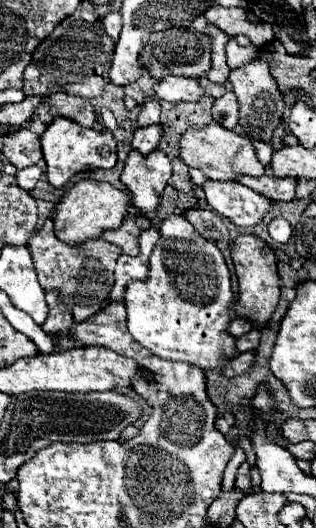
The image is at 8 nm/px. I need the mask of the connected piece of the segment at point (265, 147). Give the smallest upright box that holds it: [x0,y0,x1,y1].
[253,142,273,164]

